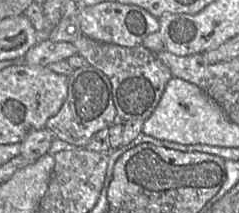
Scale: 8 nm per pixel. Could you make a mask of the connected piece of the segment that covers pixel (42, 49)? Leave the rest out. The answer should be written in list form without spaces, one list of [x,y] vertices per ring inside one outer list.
[[[40,39],[23,56],[23,62],[29,65],[48,66],[51,63],[66,60],[77,54],[77,49],[71,42]]]

